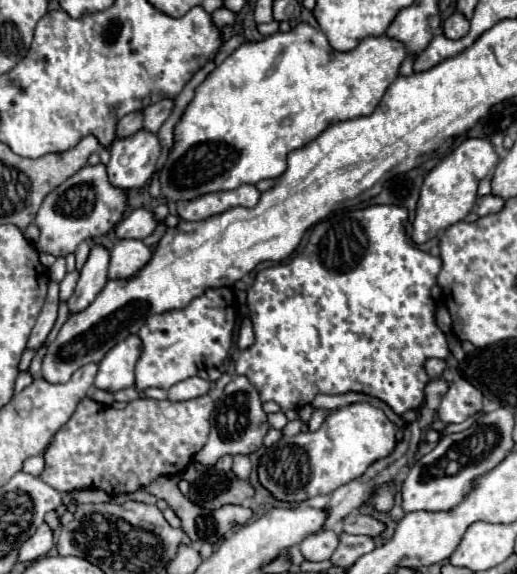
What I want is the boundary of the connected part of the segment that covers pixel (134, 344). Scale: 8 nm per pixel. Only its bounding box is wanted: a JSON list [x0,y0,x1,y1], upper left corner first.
[94,335,142,391]

